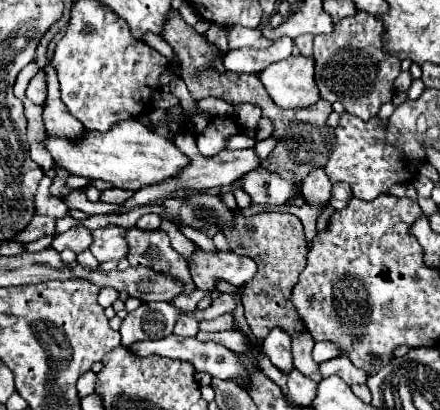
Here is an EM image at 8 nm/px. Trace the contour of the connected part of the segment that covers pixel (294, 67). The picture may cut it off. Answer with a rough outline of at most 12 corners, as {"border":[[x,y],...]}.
{"border":[[291,57],[259,73],[283,109],[319,101],[311,57]]}

